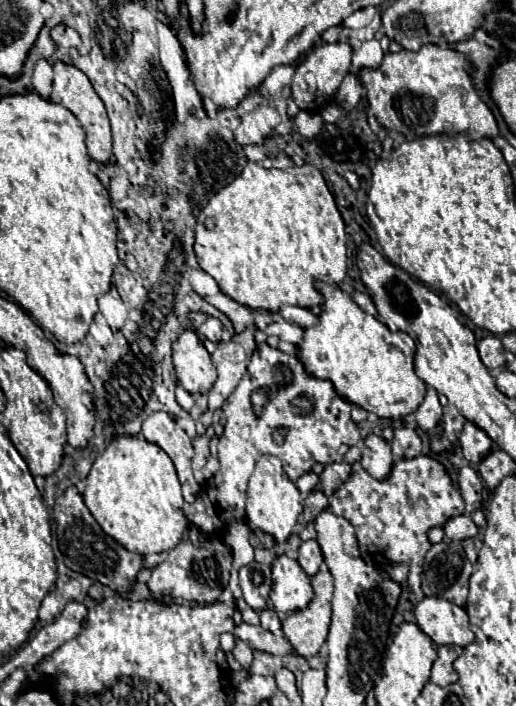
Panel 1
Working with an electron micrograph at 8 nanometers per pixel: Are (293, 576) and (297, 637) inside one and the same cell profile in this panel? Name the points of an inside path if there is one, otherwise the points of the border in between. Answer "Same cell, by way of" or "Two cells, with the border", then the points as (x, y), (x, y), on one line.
Two cells, with the border (285, 615), (295, 610), (306, 608), (307, 604), (313, 599), (310, 577)

